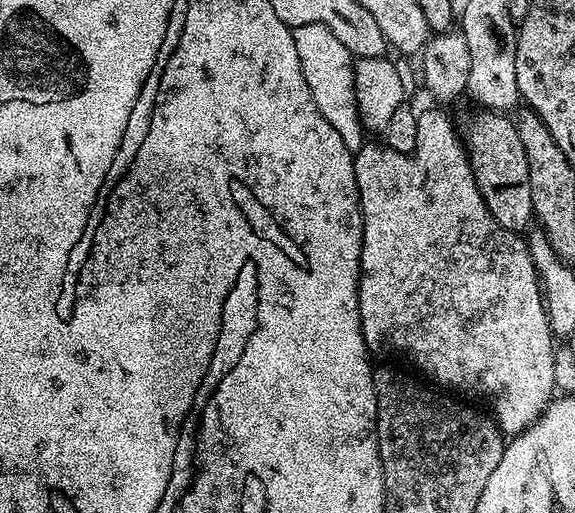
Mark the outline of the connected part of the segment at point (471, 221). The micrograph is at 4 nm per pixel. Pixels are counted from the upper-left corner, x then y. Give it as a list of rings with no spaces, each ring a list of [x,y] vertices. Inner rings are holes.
[[[421,114],[417,117],[417,145],[412,154],[396,152],[382,146],[380,143],[377,144],[362,143],[361,148],[353,153],[355,182],[359,186],[359,198],[361,199],[361,275],[357,281],[357,301],[359,302],[365,347],[373,354],[377,354],[380,348],[390,348],[391,351],[406,356],[419,371],[426,372],[430,376],[428,379],[434,385],[440,386],[442,389],[453,390],[449,388],[458,388],[461,392],[474,392],[477,396],[486,396],[489,399],[490,406],[488,405],[488,407],[491,409],[491,415],[496,420],[497,425],[500,426],[502,433],[516,434],[522,432],[523,429],[531,427],[543,415],[545,407],[555,396],[553,386],[555,382],[554,352],[539,352],[537,354],[539,356],[537,358],[537,370],[533,370],[533,368],[531,370],[519,370],[519,368],[515,368],[515,362],[519,358],[513,356],[513,352],[511,354],[509,352],[499,352],[507,344],[505,338],[507,340],[513,338],[515,326],[517,328],[523,326],[521,328],[521,332],[523,332],[525,326],[527,326],[525,320],[527,322],[535,320],[535,316],[533,316],[535,310],[529,310],[529,308],[543,303],[543,289],[537,274],[537,268],[533,265],[533,259],[529,253],[528,243],[518,233],[509,232],[503,226],[499,226],[499,222],[495,222],[491,210],[487,210],[487,206],[479,194],[479,186],[475,182],[475,174],[471,170],[469,154],[458,129],[456,132],[453,128],[441,128],[441,124],[437,120],[433,120],[429,124],[428,118]],[[489,356],[493,356],[493,362],[491,362],[491,366],[483,368],[481,360],[485,360],[489,364]],[[465,360],[471,360],[471,364],[475,360],[475,364],[465,366]],[[465,368],[467,370],[469,368],[479,370],[481,368],[481,370],[479,370],[479,374],[465,376]]]

